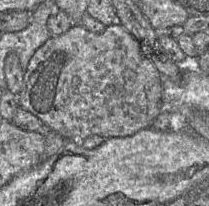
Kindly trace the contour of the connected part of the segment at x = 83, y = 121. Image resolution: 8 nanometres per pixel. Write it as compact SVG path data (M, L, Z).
M117 21L101 33L73 24L62 35L51 36L31 57L24 72L17 105L42 121L45 127L66 141L81 141L92 135L104 139L127 137L150 127L163 111L163 76L146 58L139 42Z

